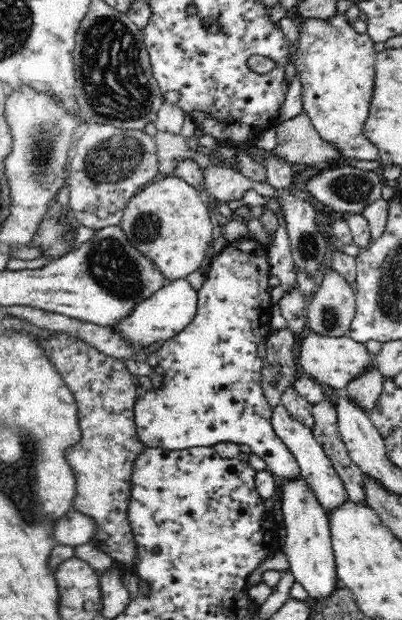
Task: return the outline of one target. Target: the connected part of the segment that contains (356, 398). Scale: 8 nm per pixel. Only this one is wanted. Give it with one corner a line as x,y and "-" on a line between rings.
376,365
369,366
359,376
355,376
351,382
347,383
344,390
355,404
359,404
368,412
377,402
377,398
381,396
385,380
386,376

